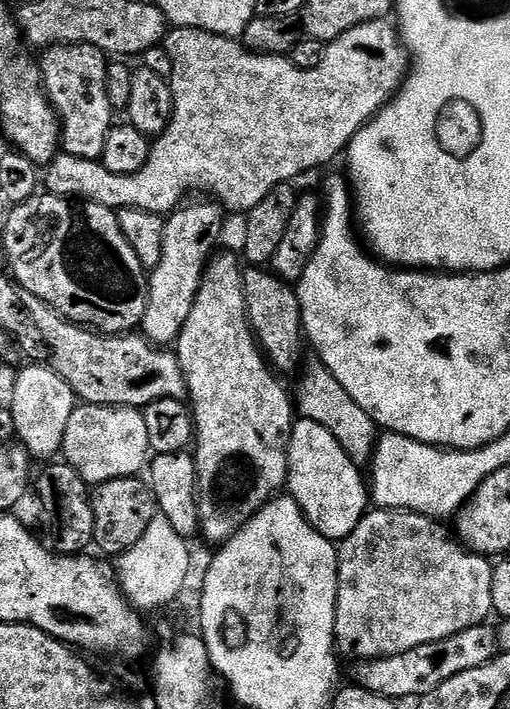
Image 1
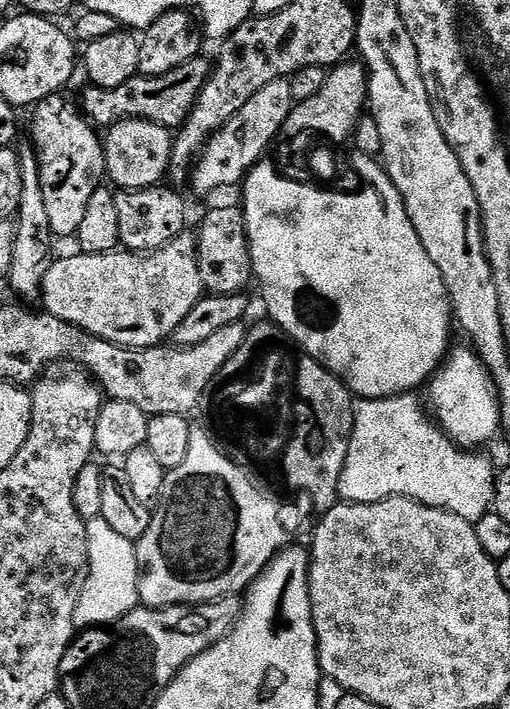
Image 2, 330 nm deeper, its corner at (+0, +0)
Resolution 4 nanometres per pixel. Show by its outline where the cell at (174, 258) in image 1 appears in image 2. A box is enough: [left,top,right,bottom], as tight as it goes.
[190,78,293,196]

